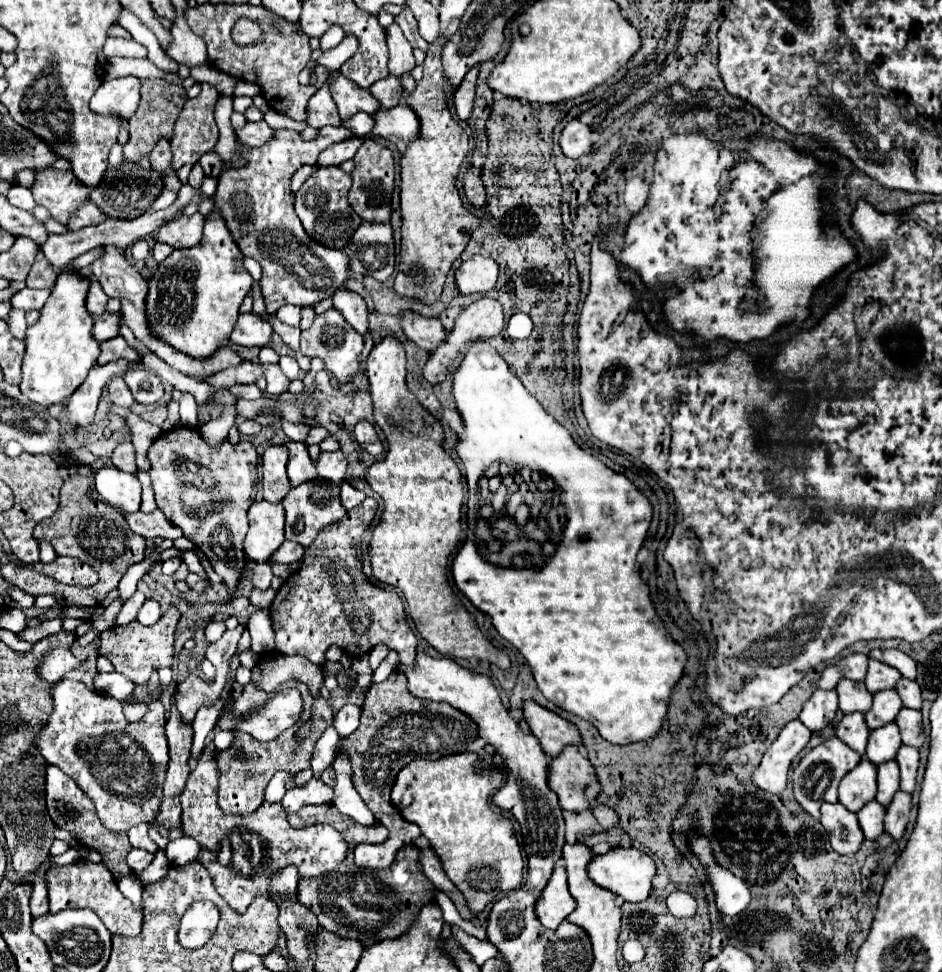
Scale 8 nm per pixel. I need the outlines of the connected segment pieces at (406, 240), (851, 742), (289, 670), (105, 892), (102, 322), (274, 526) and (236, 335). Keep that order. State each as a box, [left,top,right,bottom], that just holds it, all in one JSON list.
[[394,42,482,306],[836,712,870,754],[252,652,324,696],[46,860,142,936],[92,312,120,342],[244,502,284,564],[230,314,272,346]]

